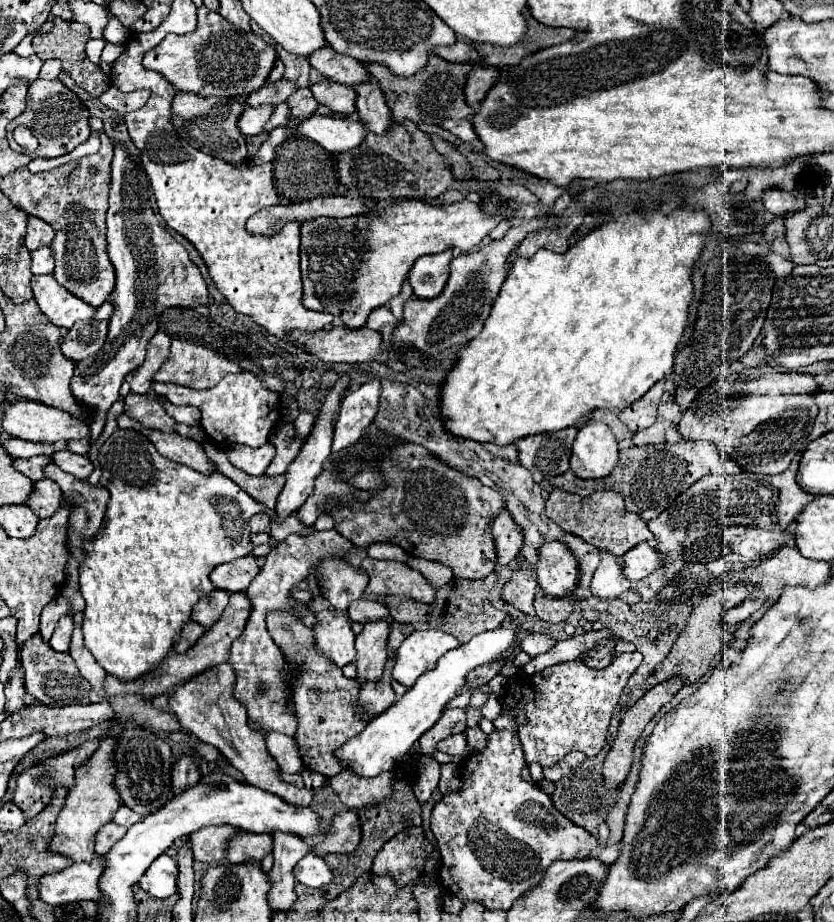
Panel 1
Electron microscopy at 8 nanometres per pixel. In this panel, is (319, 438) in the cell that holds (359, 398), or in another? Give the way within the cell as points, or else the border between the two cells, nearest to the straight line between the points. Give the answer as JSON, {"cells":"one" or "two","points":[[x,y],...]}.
{"cells":"two","points":[[332,453],[331,447],[338,411],[341,409],[341,402],[349,390]]}

